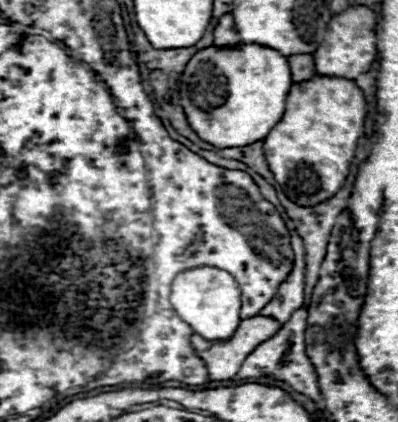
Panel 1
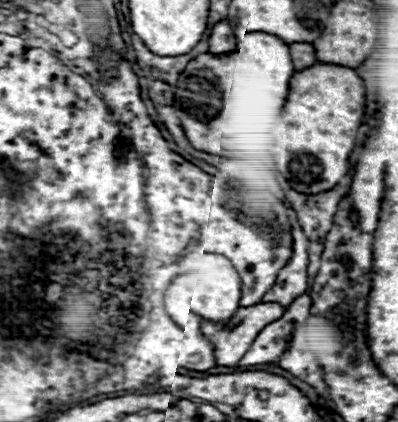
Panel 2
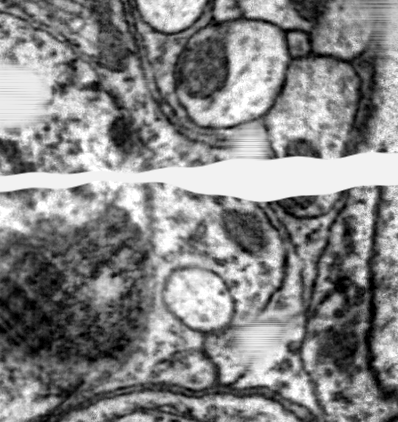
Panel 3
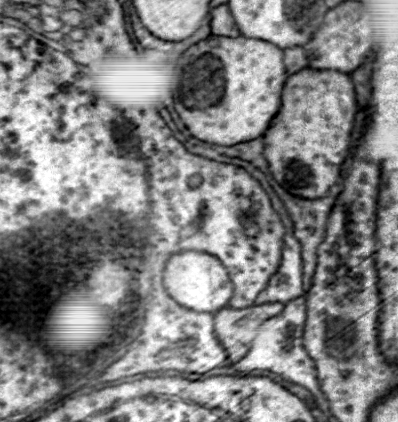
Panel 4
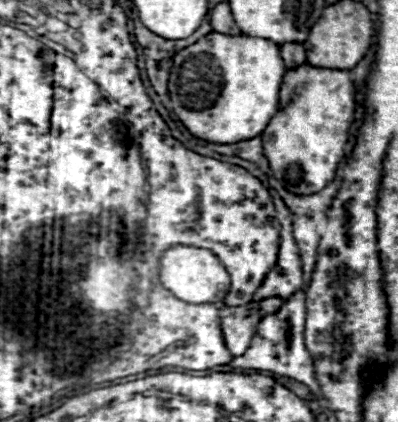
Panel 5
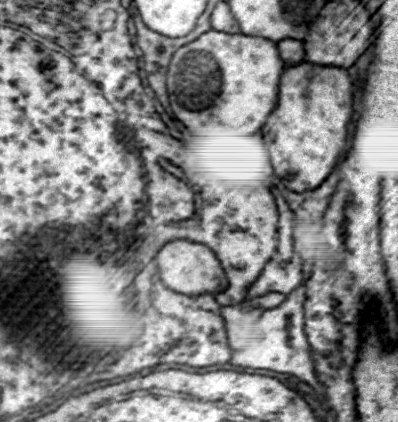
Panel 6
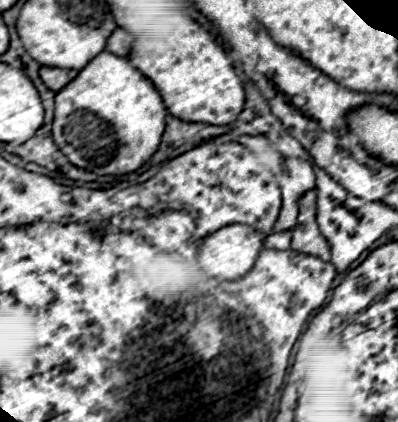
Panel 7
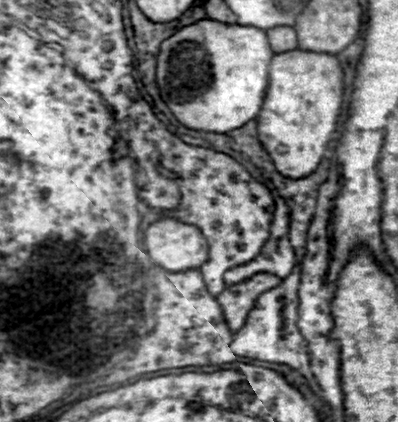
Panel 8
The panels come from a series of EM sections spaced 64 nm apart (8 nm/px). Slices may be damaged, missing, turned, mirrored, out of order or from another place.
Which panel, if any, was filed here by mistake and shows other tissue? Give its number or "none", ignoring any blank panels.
none

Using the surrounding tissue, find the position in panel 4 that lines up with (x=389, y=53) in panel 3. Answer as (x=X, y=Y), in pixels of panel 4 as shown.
(x=388, y=66)

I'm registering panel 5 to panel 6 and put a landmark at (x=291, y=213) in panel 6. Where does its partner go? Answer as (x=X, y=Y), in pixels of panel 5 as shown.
(x=291, y=213)

